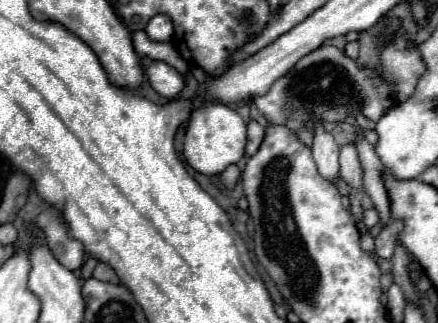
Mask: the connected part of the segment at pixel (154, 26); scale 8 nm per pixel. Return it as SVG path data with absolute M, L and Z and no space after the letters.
M153 16L145 28L147 36L155 42L169 42L171 36L173 36L173 24L171 24L171 18L169 16Z

